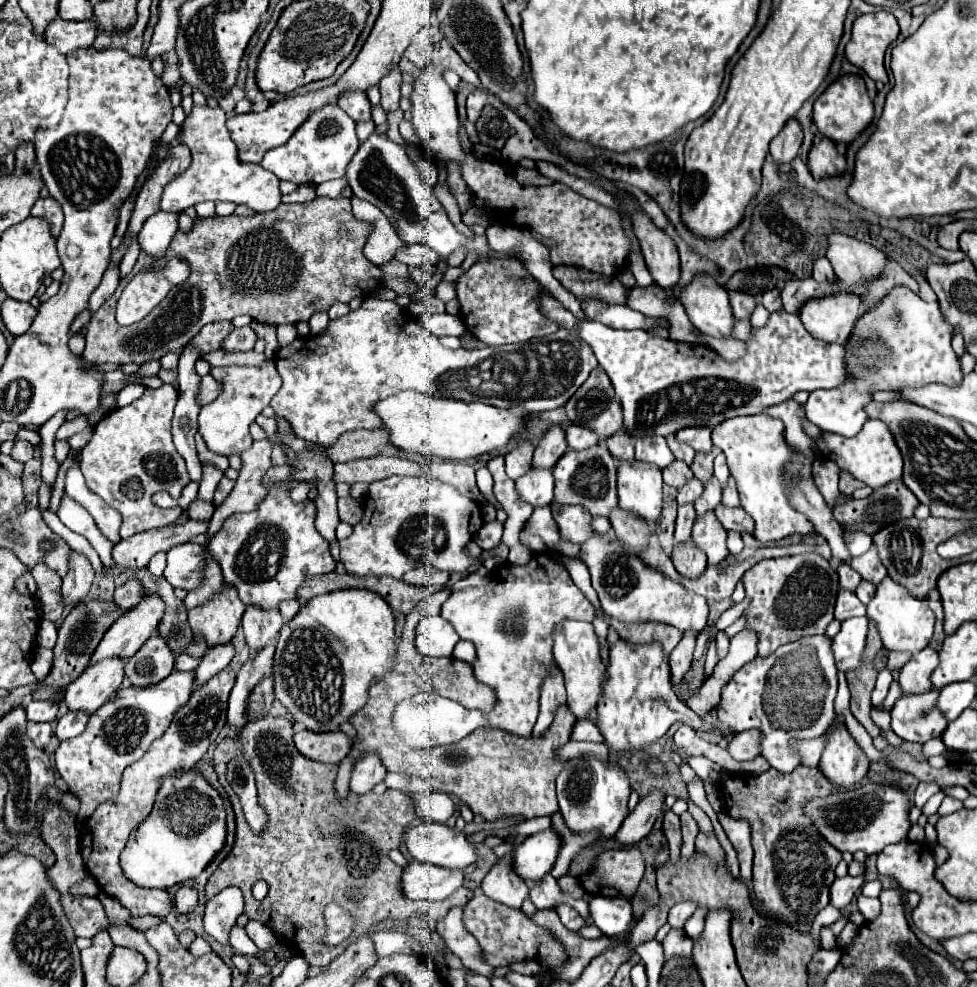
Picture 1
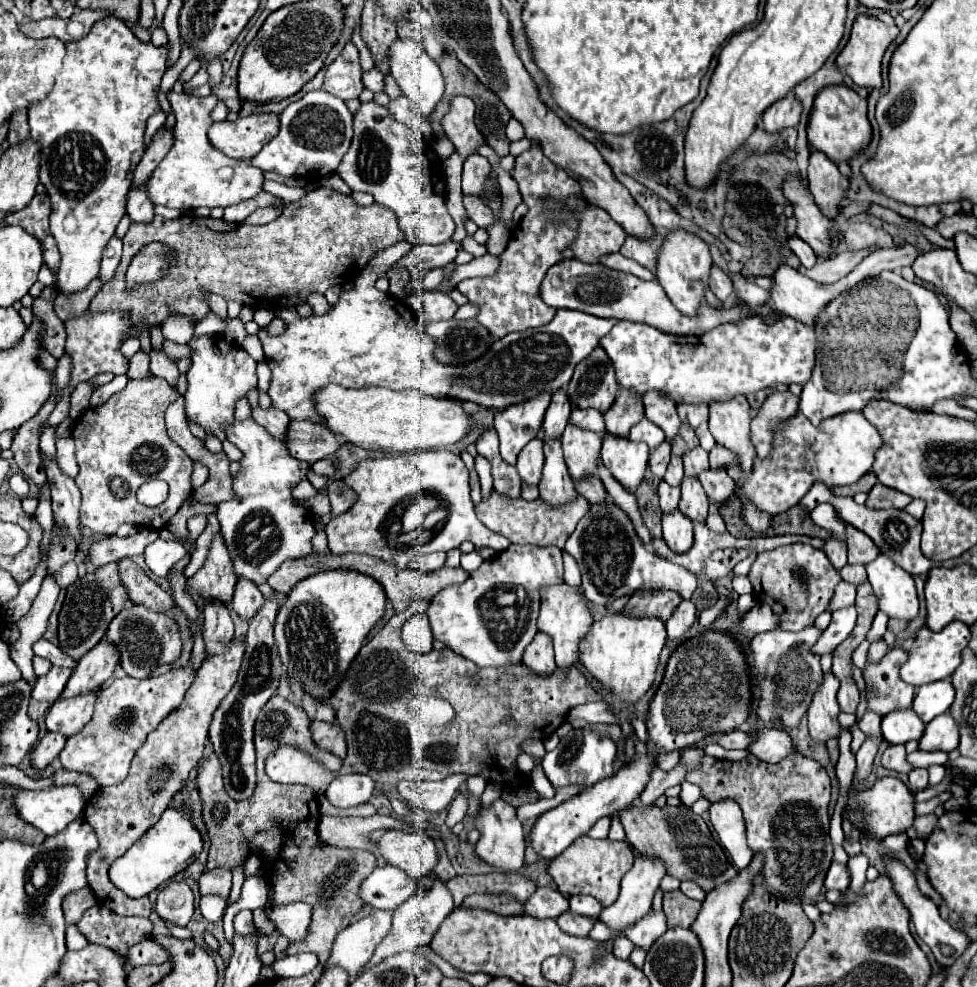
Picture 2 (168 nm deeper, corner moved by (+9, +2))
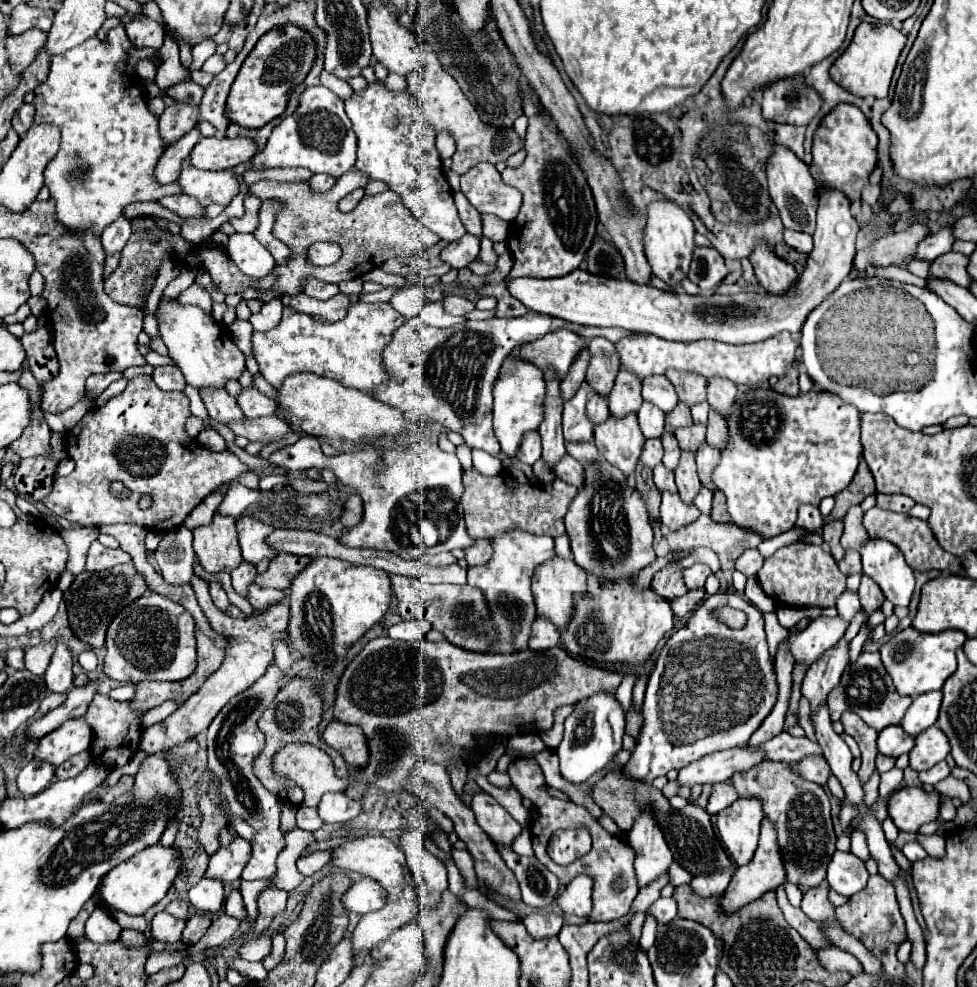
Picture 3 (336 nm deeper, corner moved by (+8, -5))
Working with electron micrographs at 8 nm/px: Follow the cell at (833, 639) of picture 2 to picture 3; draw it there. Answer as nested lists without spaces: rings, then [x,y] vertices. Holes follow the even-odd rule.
[[[845,589],[839,597],[837,597],[837,609],[839,609],[839,617],[843,617],[845,621],[851,621],[853,615],[857,611],[861,611],[861,603],[859,603],[859,595]]]

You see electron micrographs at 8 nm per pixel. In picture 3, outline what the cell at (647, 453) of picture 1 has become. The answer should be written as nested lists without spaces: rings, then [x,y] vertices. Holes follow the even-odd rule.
[[[643,401],[641,409],[639,409],[639,427],[641,427],[641,433],[647,437],[647,439],[653,439],[653,437],[659,437],[661,431],[663,431],[663,425],[665,425],[665,419],[663,419],[663,413],[661,409],[657,409],[653,403],[649,401]]]

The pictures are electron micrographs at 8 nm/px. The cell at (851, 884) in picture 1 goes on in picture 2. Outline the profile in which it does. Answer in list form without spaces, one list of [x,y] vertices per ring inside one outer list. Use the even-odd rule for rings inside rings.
[[[832,862],[830,870],[828,870],[828,874],[826,874],[824,886],[826,886],[826,890],[838,890],[838,892],[844,892],[844,890],[848,888],[848,880],[850,880],[848,868],[842,866],[842,864]]]

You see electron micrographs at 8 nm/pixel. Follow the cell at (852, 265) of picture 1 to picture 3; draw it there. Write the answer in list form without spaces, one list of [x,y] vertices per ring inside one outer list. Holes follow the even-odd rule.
[[[775,143],[773,153],[769,155],[767,161],[767,181],[769,181],[769,195],[779,209],[779,217],[785,227],[793,231],[805,231],[813,235],[815,231],[815,203],[819,201],[817,195],[817,183],[809,173],[809,167],[785,145]]]

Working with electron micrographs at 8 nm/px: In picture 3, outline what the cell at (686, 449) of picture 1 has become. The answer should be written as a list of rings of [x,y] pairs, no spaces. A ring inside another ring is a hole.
[[[651,375],[643,379],[643,399],[655,403],[661,411],[671,411],[677,405],[675,387],[665,375]]]

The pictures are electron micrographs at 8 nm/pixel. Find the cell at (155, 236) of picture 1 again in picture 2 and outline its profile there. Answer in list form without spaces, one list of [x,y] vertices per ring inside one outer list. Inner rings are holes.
[[[144,186],[142,188],[132,188],[128,204],[126,204],[126,212],[128,212],[132,222],[138,222],[138,224],[150,224],[152,222],[154,206],[148,200],[148,192],[146,192]]]

